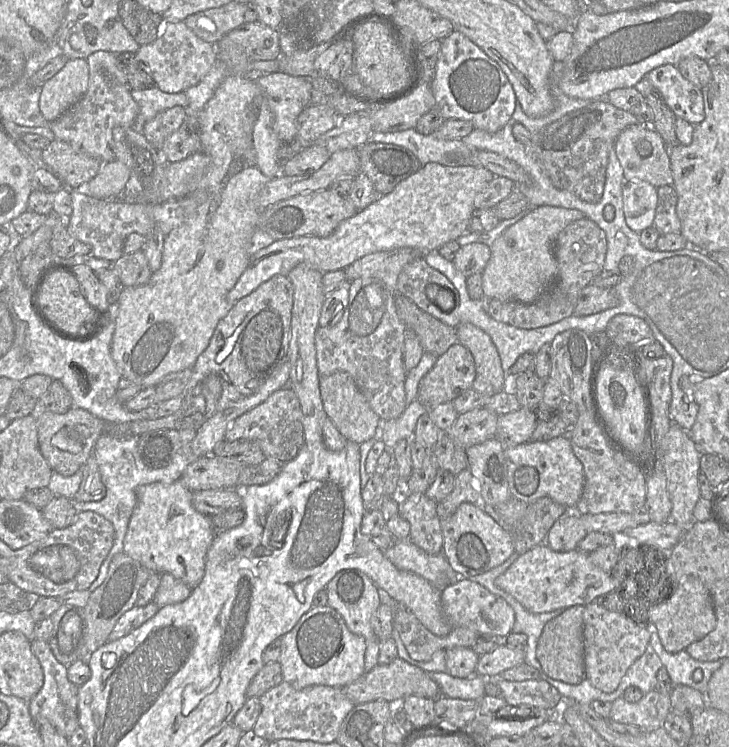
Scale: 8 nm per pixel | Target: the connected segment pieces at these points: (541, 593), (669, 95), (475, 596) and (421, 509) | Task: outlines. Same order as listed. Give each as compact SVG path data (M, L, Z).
M542 543L526 553L495 579L495 585L513 596L526 610L545 613L575 605L586 606L599 596L618 590L618 582L611 573L594 565L589 553L579 549L556 552Z
M661 65L645 77L659 90L666 104L678 118L693 125L698 125L704 120L704 99L701 89L685 79L676 65Z
M459 579L445 587L441 593L441 605L443 615L452 628L465 627L478 635L496 635L505 638L512 632L515 622L512 607L503 598L471 580Z
M404 494L400 498L399 514L410 524L409 540L428 554L442 553L442 523L437 515L437 503L425 494Z

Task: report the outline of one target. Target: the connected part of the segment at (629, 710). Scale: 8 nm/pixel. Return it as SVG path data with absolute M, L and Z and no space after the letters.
M654 689L636 703L627 702L618 697L612 702L610 720L639 727L642 731L653 731L663 727L671 712L670 693L661 693Z

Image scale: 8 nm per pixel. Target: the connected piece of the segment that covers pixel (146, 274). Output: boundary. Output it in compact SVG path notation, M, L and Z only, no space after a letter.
M142 249L131 254L123 254L113 263L112 268L124 287L144 285L148 283L152 274Z

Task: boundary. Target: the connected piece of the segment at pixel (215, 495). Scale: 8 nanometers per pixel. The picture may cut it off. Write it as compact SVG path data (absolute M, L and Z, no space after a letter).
M211 489L193 492L194 508L205 515L242 509L242 498L235 489Z

